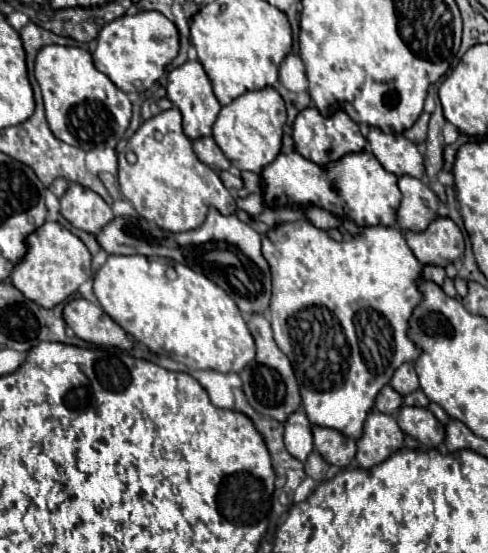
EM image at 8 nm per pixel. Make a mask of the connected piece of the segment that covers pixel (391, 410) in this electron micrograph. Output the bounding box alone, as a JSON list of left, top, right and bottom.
[376,385,404,415]

